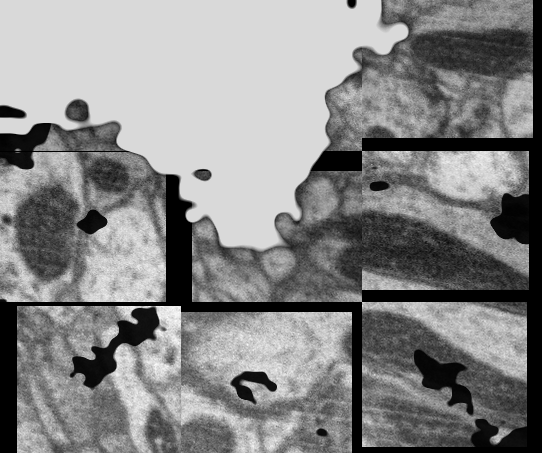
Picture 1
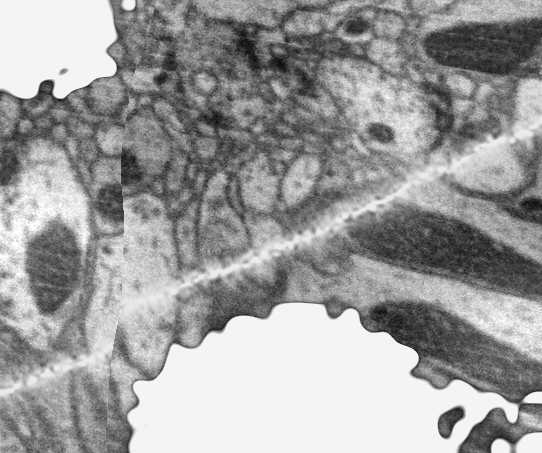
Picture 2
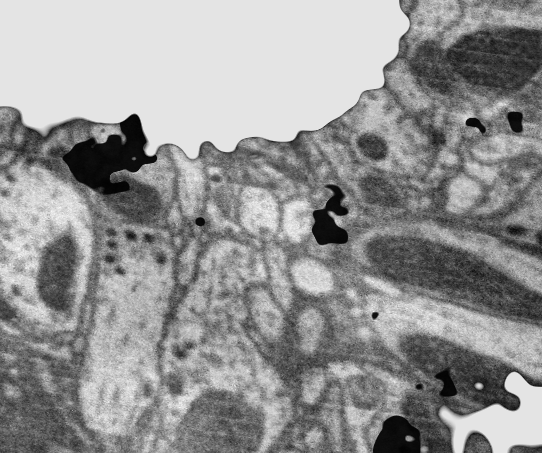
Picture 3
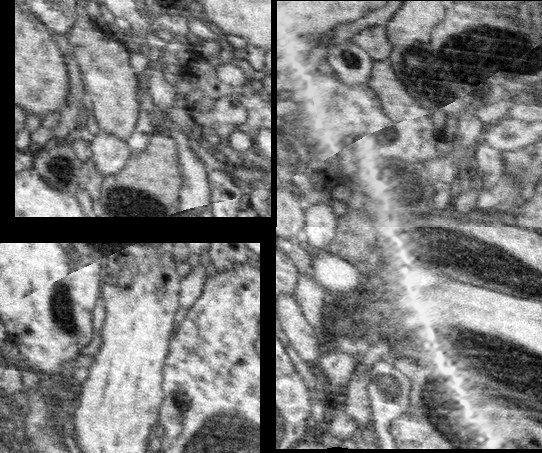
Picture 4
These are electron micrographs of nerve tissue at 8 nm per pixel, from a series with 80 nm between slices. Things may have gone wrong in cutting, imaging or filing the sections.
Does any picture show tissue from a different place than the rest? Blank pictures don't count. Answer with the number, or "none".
none

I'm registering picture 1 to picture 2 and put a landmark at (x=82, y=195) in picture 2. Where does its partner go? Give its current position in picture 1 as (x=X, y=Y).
(x=75, y=174)

